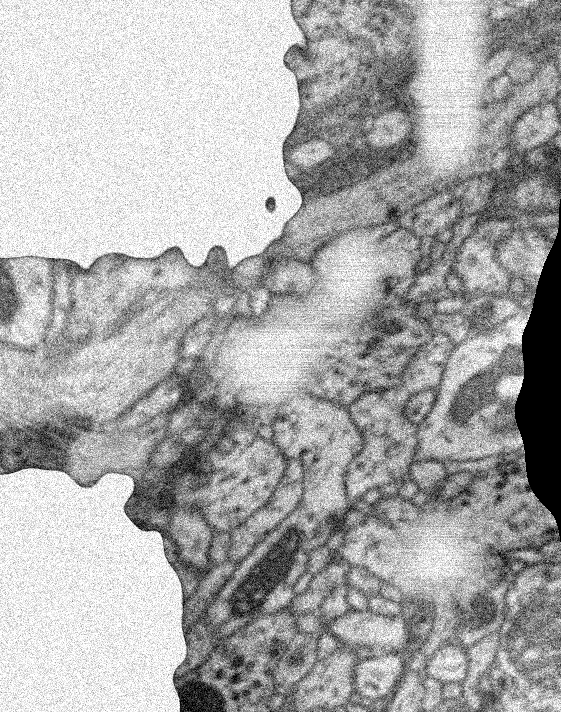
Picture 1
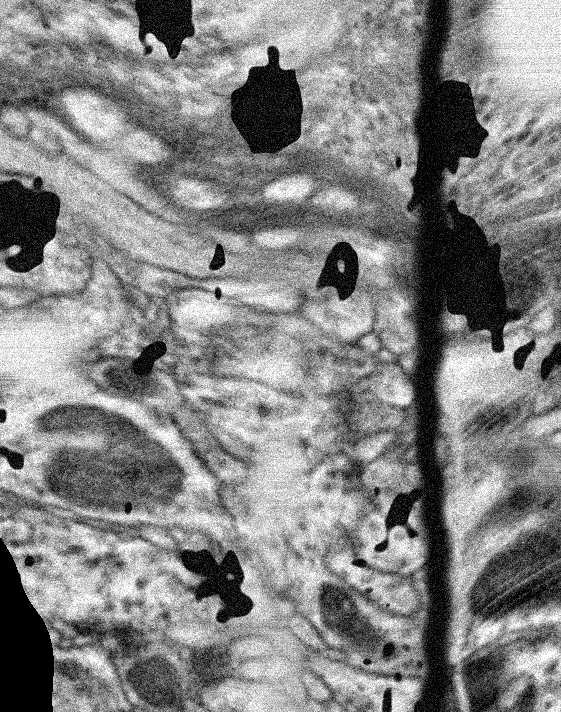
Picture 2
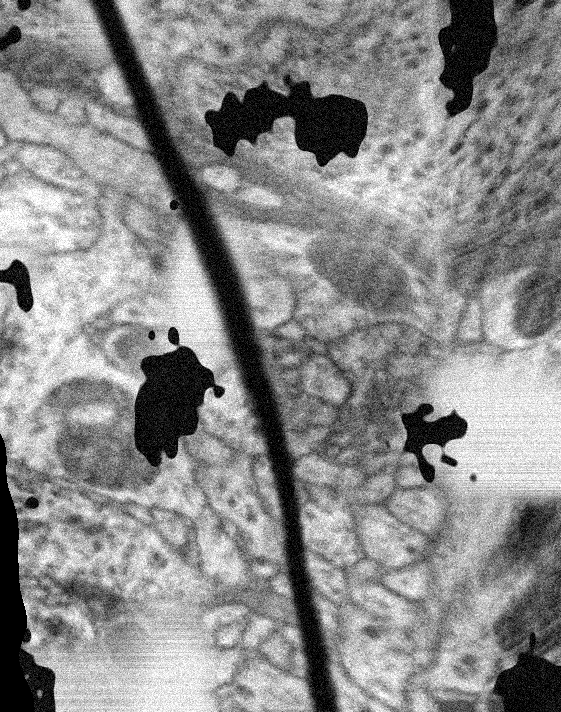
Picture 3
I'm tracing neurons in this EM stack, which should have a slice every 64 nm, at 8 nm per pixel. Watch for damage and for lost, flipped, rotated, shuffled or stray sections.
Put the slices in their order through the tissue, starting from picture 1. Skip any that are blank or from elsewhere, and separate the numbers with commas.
1, 2, 3

